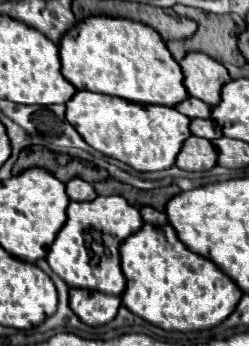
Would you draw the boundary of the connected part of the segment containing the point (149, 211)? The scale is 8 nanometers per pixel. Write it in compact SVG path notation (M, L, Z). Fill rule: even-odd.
M142 206L142 208L140 208L140 214L142 214L144 222L148 222L148 224L162 226L164 222L168 222L168 220L166 220L166 214L164 214L164 212L158 212L158 210L154 210L152 206Z

